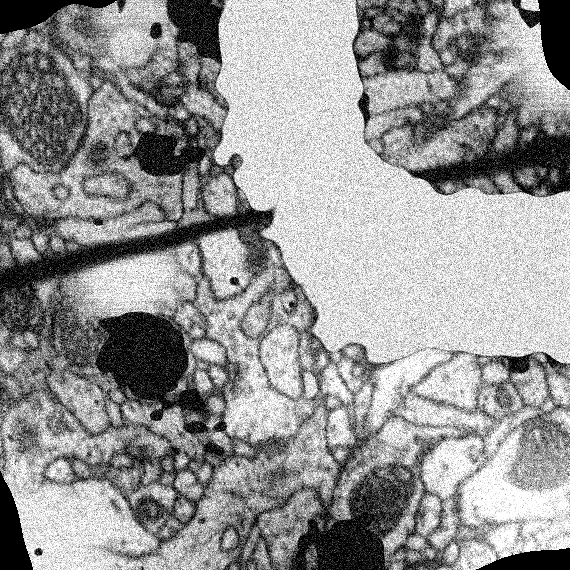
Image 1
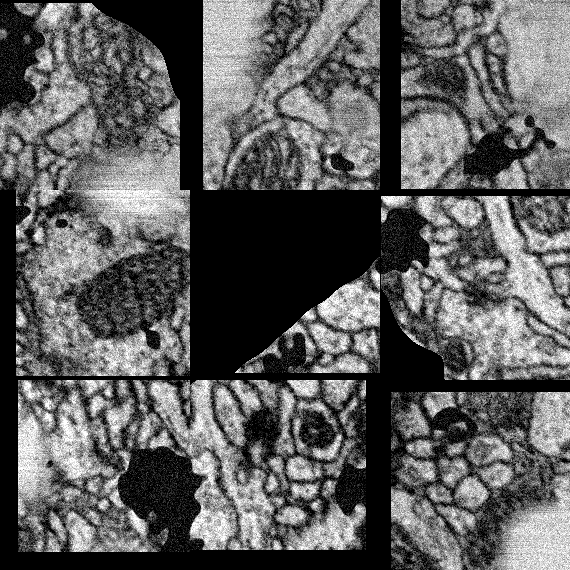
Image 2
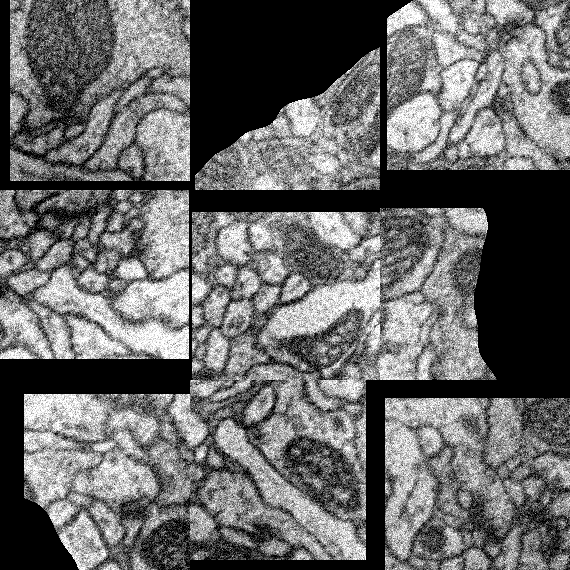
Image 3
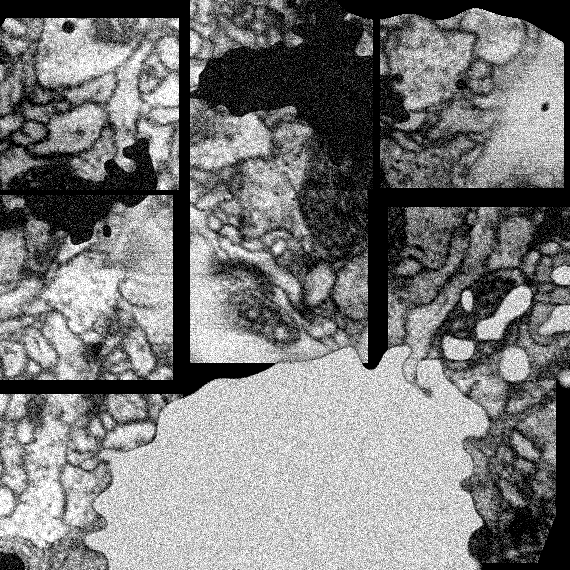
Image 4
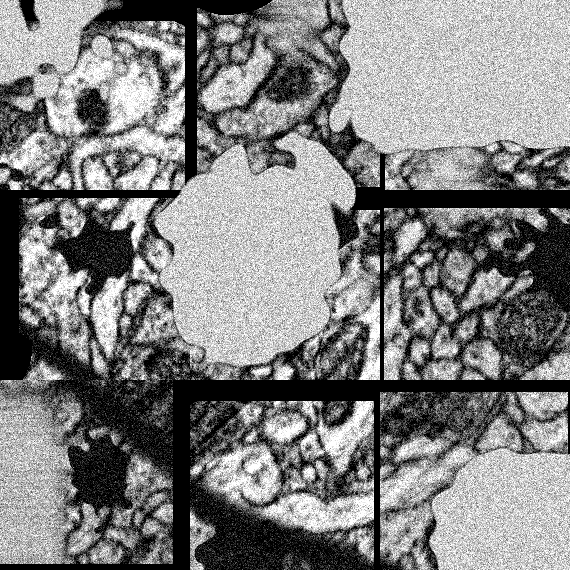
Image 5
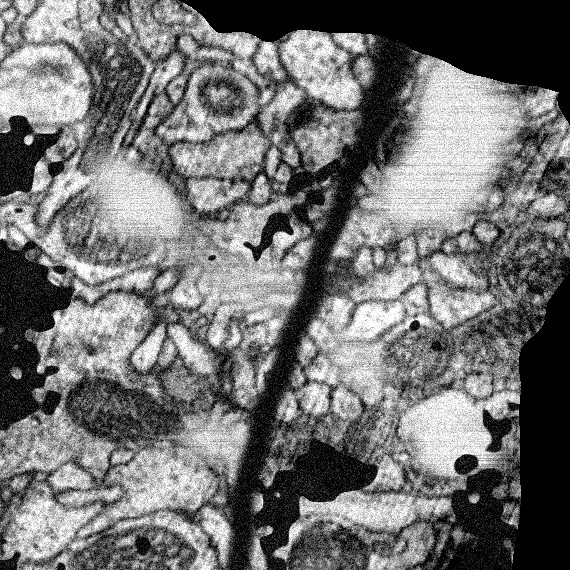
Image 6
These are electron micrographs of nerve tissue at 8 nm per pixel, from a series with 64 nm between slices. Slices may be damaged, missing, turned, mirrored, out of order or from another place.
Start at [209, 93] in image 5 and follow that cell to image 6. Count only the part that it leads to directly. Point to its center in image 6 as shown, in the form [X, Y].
[194, 121]

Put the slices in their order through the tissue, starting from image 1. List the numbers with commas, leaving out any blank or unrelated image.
1, 3, 4, 5, 2, 6

